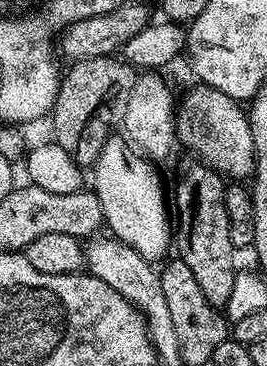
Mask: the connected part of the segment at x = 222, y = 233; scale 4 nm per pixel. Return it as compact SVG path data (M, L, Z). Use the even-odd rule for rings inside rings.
M198 161L191 163L179 174L175 182L175 202L173 198L173 210L179 213L177 218L177 254L185 264L189 264L197 284L201 284L201 292L205 292L205 300L209 300L214 306L226 307L229 300L229 292L233 290L233 280L237 273L235 257L237 251L235 245L229 240L229 216L225 212L225 182L221 175L212 170L210 166Z

